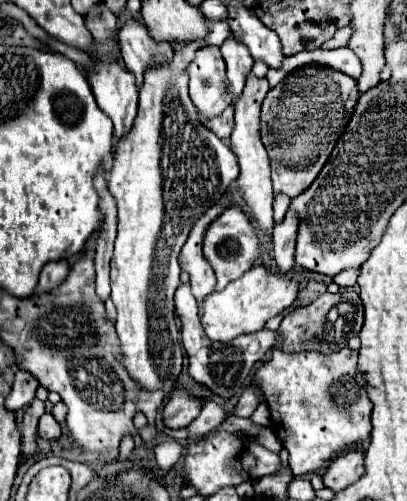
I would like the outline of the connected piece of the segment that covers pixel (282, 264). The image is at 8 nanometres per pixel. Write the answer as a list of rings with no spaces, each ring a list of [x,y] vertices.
[[[287,212],[285,220],[281,224],[275,224],[273,228],[273,254],[277,270],[289,272],[293,268],[293,252],[295,252],[295,218]]]

